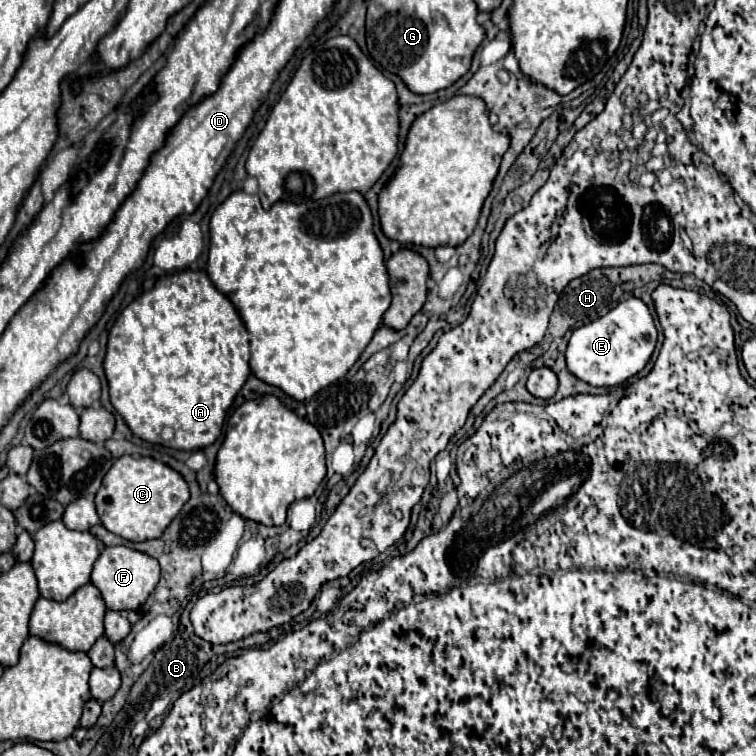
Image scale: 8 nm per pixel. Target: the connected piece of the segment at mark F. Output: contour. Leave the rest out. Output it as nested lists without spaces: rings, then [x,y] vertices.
[[[110,546],[104,548],[94,562],[94,570],[90,574],[90,584],[94,584],[108,610],[138,610],[146,598],[154,592],[160,578],[160,566],[154,558],[144,552],[136,552],[126,546]]]

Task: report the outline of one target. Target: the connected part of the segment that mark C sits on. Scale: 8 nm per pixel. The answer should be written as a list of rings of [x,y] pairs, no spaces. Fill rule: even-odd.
[[[122,456],[104,476],[104,482],[96,492],[94,502],[100,522],[108,532],[130,542],[144,542],[160,538],[172,518],[188,502],[188,498],[188,484],[178,472],[174,472],[166,464],[156,462],[154,458]]]

